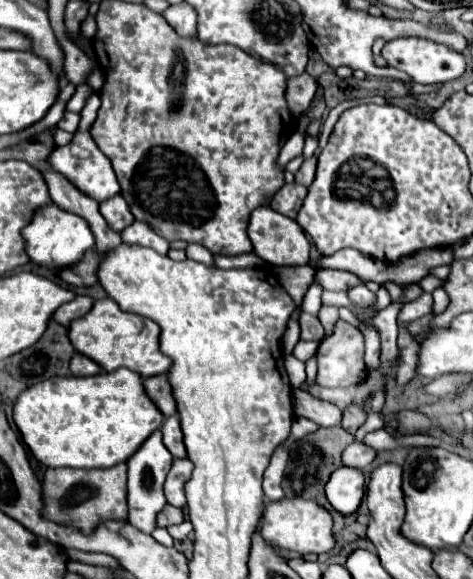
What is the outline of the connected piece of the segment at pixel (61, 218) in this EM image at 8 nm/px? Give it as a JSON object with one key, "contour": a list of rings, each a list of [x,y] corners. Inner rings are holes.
{"contour":[[[54,204],[42,206],[38,214],[34,214],[32,222],[22,230],[26,238],[26,252],[30,254],[30,260],[50,268],[52,272],[58,272],[74,262],[78,262],[86,250],[94,246],[94,234],[88,230],[84,218],[78,218],[76,214],[70,214]]]}

